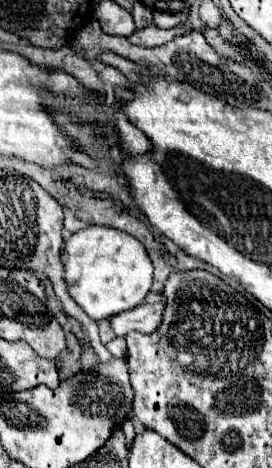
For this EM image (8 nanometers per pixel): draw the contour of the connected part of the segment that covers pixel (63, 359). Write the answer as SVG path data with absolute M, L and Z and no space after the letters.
M66 334L66 342L68 342L68 348L56 358L56 368L58 368L58 374L60 374L60 380L66 380L70 376L76 376L82 372L82 364L80 364L80 344L76 340L74 334Z

